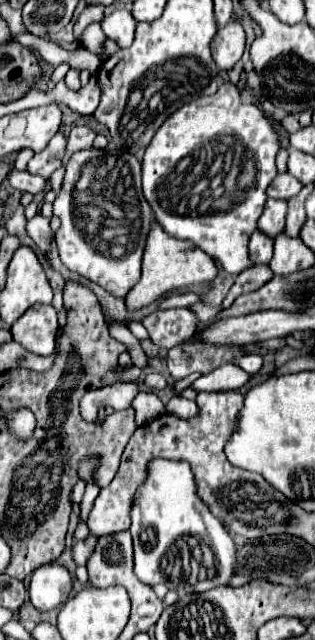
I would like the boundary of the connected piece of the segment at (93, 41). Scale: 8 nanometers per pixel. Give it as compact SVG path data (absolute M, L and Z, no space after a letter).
M93 22L93 24L89 24L89 26L85 28L85 32L81 34L79 40L81 40L81 44L83 44L87 50L99 54L99 52L101 52L101 44L103 44L103 40L107 40L107 38L103 36L101 24L99 24L99 22Z

